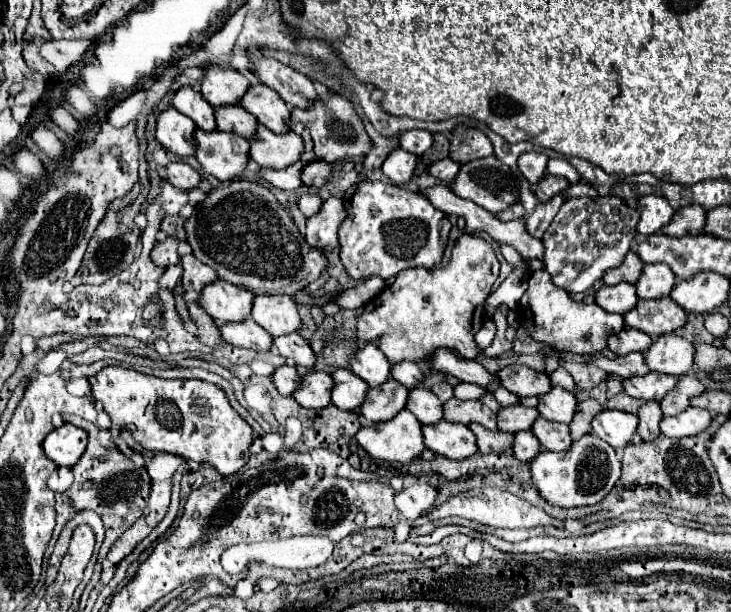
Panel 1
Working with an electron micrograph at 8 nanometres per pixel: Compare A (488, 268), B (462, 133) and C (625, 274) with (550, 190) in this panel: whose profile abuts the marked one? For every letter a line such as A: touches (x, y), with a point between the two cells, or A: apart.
A: apart
B: apart
C: apart

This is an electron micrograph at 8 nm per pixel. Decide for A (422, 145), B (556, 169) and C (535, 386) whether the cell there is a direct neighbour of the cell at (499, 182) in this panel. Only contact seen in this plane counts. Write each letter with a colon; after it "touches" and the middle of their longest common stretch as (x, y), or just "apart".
A: apart
B: apart
C: apart

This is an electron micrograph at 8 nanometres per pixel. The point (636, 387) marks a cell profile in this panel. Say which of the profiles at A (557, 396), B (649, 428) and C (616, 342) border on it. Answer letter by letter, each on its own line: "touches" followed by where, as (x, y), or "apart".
A: apart
B: touches (652, 400)
C: apart

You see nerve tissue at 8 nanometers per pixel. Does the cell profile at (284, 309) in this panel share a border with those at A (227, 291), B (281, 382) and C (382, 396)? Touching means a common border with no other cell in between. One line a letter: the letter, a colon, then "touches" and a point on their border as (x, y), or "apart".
A: touches (252, 306)
B: apart
C: apart

